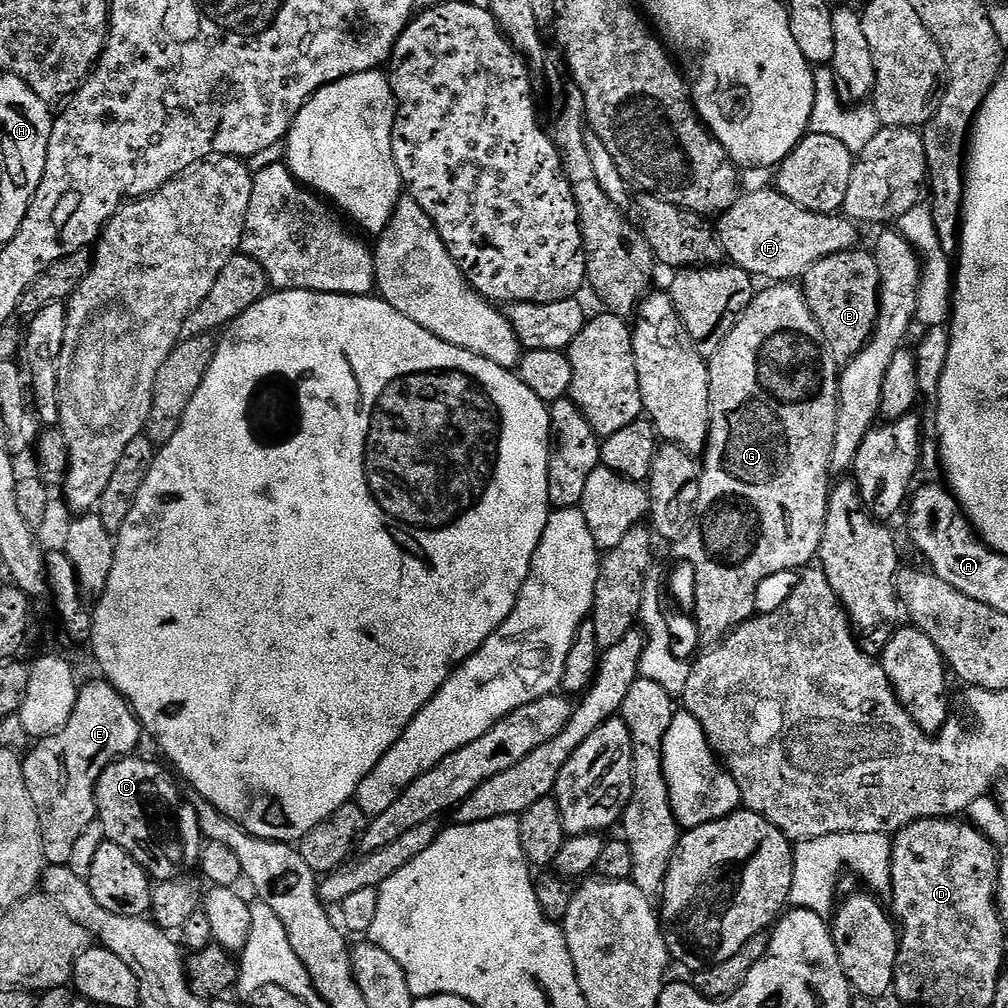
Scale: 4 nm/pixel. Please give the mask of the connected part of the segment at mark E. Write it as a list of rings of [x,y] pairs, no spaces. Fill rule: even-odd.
[[[99,679],[90,681],[85,688],[83,685],[77,691],[74,714],[70,722],[66,722],[63,730],[39,741],[23,757],[24,781],[30,790],[30,798],[34,802],[36,813],[40,816],[40,827],[50,837],[51,843],[52,840],[56,844],[61,843],[60,848],[45,847],[44,859],[52,866],[67,865],[72,859],[72,847],[78,842],[80,835],[87,828],[93,827],[97,819],[96,783],[100,780],[100,773],[105,772],[109,764],[113,764],[115,760],[131,757],[135,753],[132,751],[140,744],[140,736],[142,737],[140,719],[132,713],[127,698],[113,684],[109,684],[107,679]],[[88,764],[94,772],[88,772]]]

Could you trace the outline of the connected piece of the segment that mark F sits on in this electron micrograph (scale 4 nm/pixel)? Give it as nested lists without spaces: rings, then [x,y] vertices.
[[[778,190],[771,191],[756,192],[753,196],[741,195],[736,203],[719,217],[718,235],[725,257],[749,276],[753,278],[761,276],[762,279],[768,280],[764,282],[796,282],[803,278],[819,260],[825,260],[834,254],[851,252],[859,245],[856,243],[860,240],[861,229],[856,221],[849,220],[843,214],[824,216],[821,212],[805,212],[803,208],[786,199]]]

